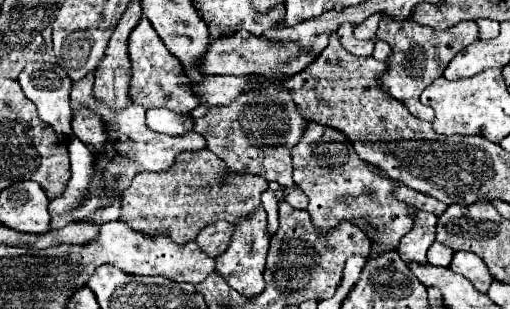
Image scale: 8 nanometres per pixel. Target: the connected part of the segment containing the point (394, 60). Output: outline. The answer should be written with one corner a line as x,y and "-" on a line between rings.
383,17
379,23
379,29
377,29
377,37
387,41
393,49
391,57
387,59
389,71
383,77
383,89
387,89
387,93
391,93
399,101
403,101
415,117
433,121
433,109
429,105
423,105
419,101
419,95
425,89
425,85
431,85
433,79
443,75
449,61
459,51
463,51
467,45
479,41
479,27
475,21
459,21
445,31
437,31
429,25
421,25
421,23
413,21
411,17
407,17
407,19

